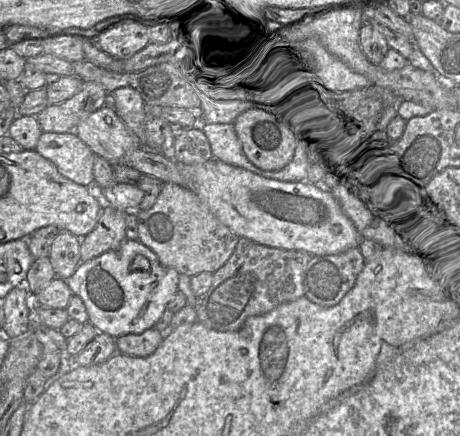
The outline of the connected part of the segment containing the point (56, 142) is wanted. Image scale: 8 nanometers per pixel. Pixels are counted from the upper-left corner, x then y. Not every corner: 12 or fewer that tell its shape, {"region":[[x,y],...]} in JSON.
{"region":[[43,132],[35,150],[94,185],[95,154],[75,132]]}

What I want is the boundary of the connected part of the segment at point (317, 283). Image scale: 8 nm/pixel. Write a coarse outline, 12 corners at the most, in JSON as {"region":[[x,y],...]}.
{"region":[[359,247],[313,256],[304,296],[337,305],[366,259]]}

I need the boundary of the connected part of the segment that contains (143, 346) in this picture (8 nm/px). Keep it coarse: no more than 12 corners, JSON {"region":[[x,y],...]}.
{"region":[[156,328],[115,338],[116,353],[153,354],[164,334]]}

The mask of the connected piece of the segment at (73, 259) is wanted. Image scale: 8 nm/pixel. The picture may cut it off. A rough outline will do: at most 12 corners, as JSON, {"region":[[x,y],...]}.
{"region":[[61,231],[49,259],[67,280],[80,265],[80,238]]}

